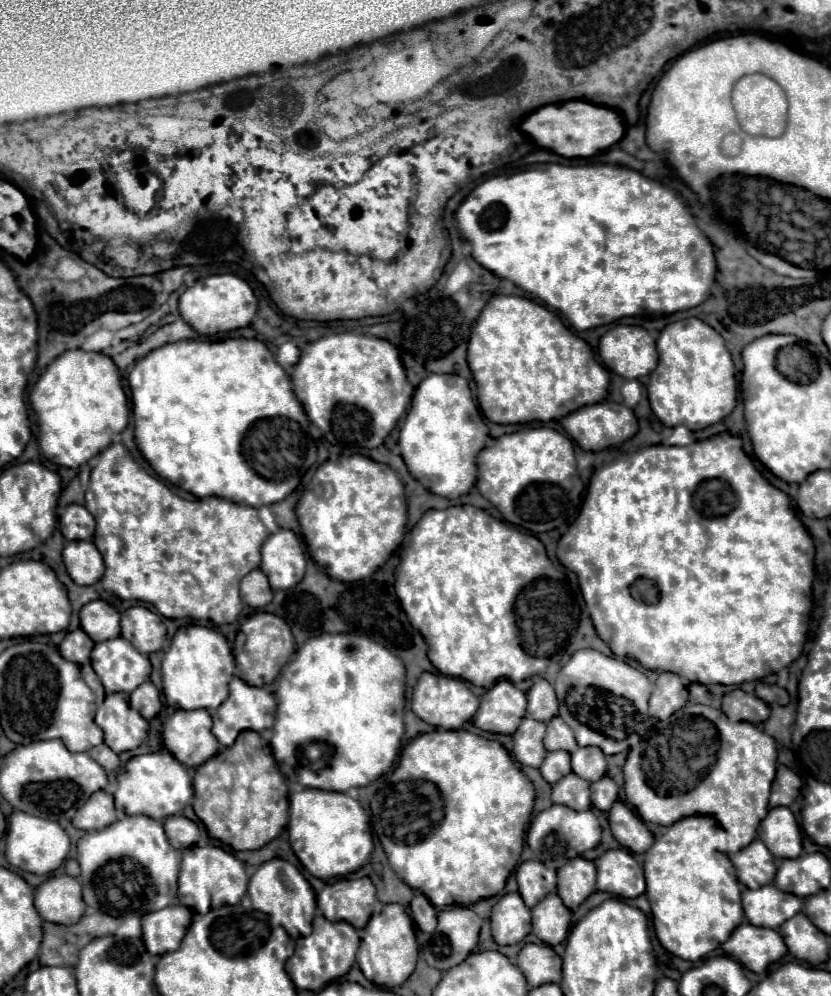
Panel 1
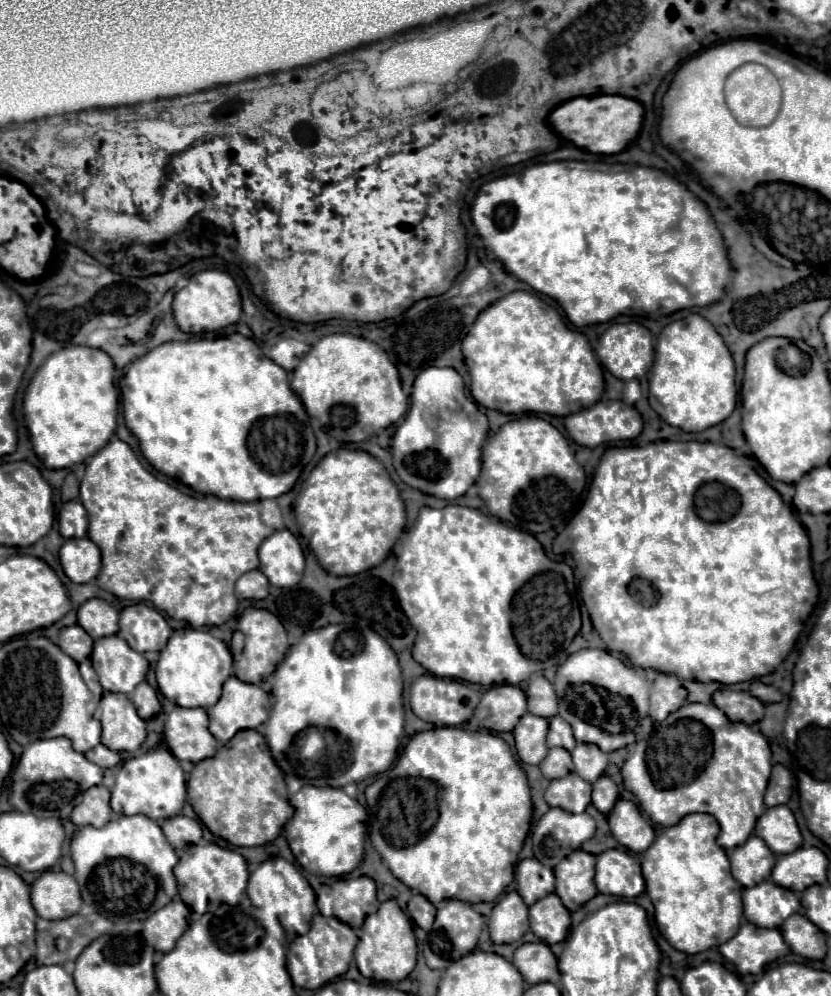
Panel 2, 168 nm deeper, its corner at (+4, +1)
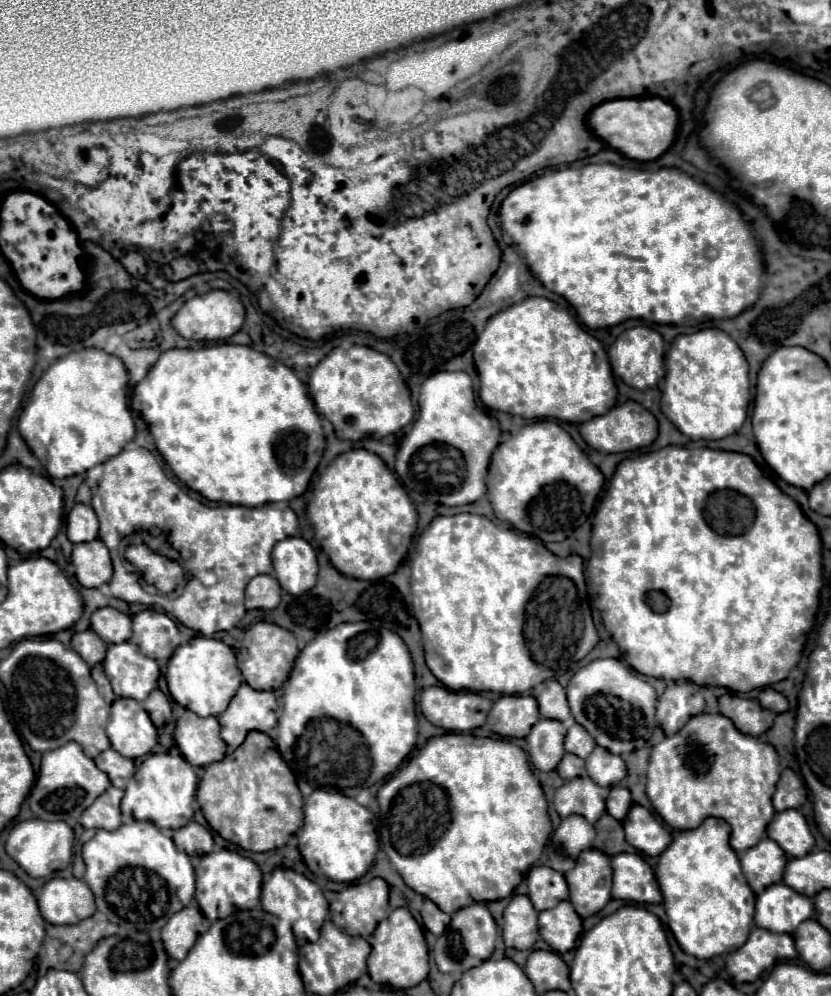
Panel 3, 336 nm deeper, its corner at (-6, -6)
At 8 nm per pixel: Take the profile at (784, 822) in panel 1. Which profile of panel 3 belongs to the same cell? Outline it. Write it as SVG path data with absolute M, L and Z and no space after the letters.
M797 810L777 812L775 818L771 820L771 824L767 826L767 836L771 840L779 842L779 846L783 846L783 850L791 858L799 858L803 854L809 854L815 844L815 838L809 832L807 820Z

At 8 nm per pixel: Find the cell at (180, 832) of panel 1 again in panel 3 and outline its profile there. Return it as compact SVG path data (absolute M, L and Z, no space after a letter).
M191 820L187 826L173 832L173 842L179 850L183 850L189 856L203 856L213 850L213 836L211 832Z

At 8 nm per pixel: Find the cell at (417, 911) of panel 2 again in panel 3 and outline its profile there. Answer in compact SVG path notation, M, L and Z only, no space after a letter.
M425 900L423 910L421 910L421 918L423 918L425 928L427 928L429 932L433 932L435 936L443 934L445 928L449 926L449 922L451 922L451 916L445 914L443 910L439 910L439 906L433 904L431 900Z

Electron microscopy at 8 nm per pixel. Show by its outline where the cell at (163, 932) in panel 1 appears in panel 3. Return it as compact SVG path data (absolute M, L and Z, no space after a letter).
M187 906L173 914L161 930L161 940L171 958L183 960L199 936L199 926L203 924L201 910L197 906Z

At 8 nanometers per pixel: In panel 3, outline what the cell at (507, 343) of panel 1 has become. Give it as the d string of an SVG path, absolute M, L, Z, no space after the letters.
M531 296L491 316L473 344L473 357L483 376L479 398L493 410L581 424L616 404L617 386L603 344L547 298Z

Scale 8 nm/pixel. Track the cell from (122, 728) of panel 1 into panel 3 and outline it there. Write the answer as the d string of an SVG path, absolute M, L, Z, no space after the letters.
M117 698L111 704L107 736L111 748L125 758L145 756L157 744L157 730L149 714L141 702L131 698Z

